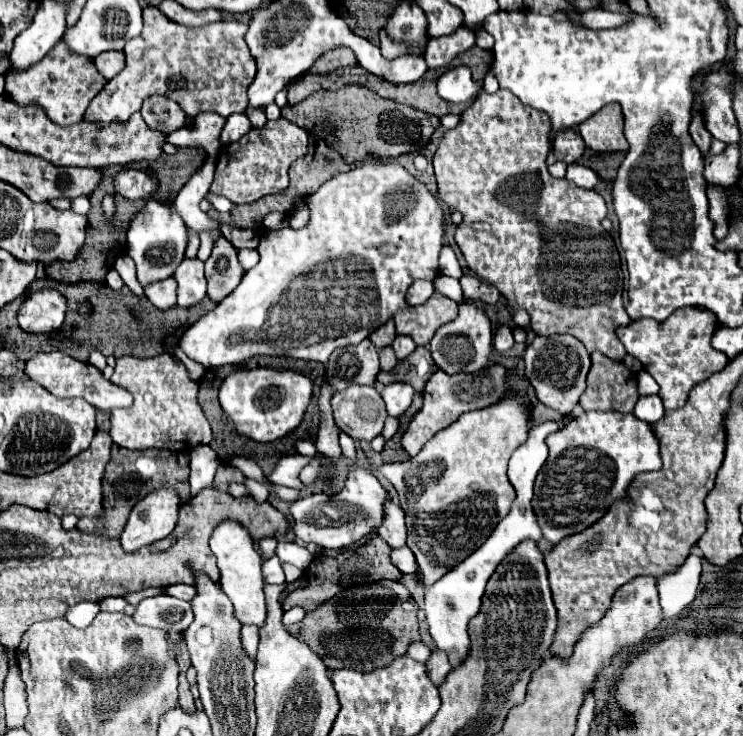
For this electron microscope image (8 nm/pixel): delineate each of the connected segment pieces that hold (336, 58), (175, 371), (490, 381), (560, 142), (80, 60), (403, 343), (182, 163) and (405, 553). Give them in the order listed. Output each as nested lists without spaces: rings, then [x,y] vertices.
[[[337,48],[337,50],[327,52],[323,58],[319,58],[313,64],[313,68],[309,70],[309,74],[327,74],[341,66],[355,66],[355,64],[357,64],[357,60],[349,48]]]
[[[159,354],[147,360],[123,356],[117,360],[111,382],[133,394],[131,408],[111,412],[109,434],[117,446],[127,450],[167,448],[173,452],[191,452],[193,446],[211,442],[211,426],[197,402],[199,386],[189,378],[187,368],[177,364],[171,354]]]
[[[491,364],[485,370],[479,370],[475,374],[445,374],[443,370],[437,370],[431,380],[427,382],[423,394],[423,410],[409,422],[407,432],[403,434],[403,448],[409,452],[409,456],[415,456],[423,444],[433,438],[439,430],[447,428],[451,422],[455,422],[461,414],[477,410],[477,408],[489,408],[497,402],[501,402],[507,394],[507,368],[501,364]]]
[[[575,130],[557,132],[557,136],[553,140],[553,152],[555,152],[557,160],[561,160],[565,164],[573,164],[581,158],[583,150],[585,150],[585,142],[579,132],[575,132]]]
[[[57,42],[35,66],[29,66],[23,72],[11,70],[5,76],[5,92],[17,104],[39,104],[45,108],[51,122],[59,126],[71,126],[83,120],[83,112],[91,98],[103,90],[107,80],[95,70],[93,60],[73,54],[65,42]]]
[[[399,334],[399,336],[395,338],[395,342],[393,342],[393,348],[395,348],[395,352],[397,352],[397,358],[403,360],[403,358],[407,358],[407,356],[417,348],[417,344],[413,342],[411,336]]]
[[[177,148],[175,154],[161,154],[155,160],[137,162],[137,170],[147,170],[149,176],[159,178],[157,196],[171,200],[177,194],[175,188],[179,190],[183,186],[181,182],[187,182],[199,170],[205,156],[203,148]]]
[[[403,546],[403,548],[397,548],[397,550],[391,550],[391,562],[401,570],[401,574],[407,578],[413,578],[417,574],[417,564],[415,564],[415,556],[413,552]]]

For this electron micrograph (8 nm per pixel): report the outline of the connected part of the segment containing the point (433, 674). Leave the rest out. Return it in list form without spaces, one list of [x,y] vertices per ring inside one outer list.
[[[435,650],[427,660],[427,676],[433,680],[433,684],[441,684],[445,676],[449,674],[451,664],[447,662],[447,654],[443,650]]]

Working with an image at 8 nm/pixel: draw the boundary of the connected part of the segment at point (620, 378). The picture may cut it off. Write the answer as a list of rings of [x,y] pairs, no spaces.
[[[601,352],[591,354],[591,370],[585,394],[579,404],[583,410],[615,410],[633,412],[637,394],[637,374],[623,362],[613,362]]]

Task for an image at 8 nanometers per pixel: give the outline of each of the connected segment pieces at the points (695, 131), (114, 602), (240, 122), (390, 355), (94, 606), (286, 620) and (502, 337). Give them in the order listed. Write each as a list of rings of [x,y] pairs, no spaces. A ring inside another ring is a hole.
[[[695,114],[695,116],[693,116],[693,120],[691,120],[691,124],[689,124],[689,134],[691,134],[691,138],[693,138],[695,146],[701,150],[701,154],[703,154],[703,158],[705,158],[705,156],[709,154],[711,136],[709,136],[709,132],[705,130],[703,118],[701,118],[699,114]]]
[[[107,598],[101,602],[101,610],[109,610],[109,612],[117,612],[117,610],[125,610],[127,608],[127,600],[125,598]]]
[[[231,114],[231,116],[227,118],[227,122],[225,122],[225,128],[223,128],[221,136],[219,136],[221,146],[227,146],[227,144],[239,140],[239,138],[245,136],[249,130],[251,130],[251,122],[249,122],[249,118],[247,118],[245,114]]]
[[[391,346],[381,348],[381,350],[379,350],[379,356],[381,356],[381,370],[393,370],[393,368],[395,368],[397,358],[395,358],[395,352],[393,352]]]
[[[81,602],[70,607],[69,610],[65,612],[65,620],[71,622],[73,626],[77,626],[77,628],[87,628],[87,626],[93,622],[93,618],[97,616],[95,612],[100,612],[98,603]]]
[[[301,606],[291,608],[291,610],[287,610],[287,612],[283,614],[283,624],[289,626],[289,624],[295,624],[295,622],[301,622],[303,616],[305,616],[305,610],[303,610]]]
[[[499,326],[497,332],[495,332],[495,338],[493,338],[493,344],[495,344],[497,352],[507,352],[513,346],[511,328],[509,326]]]

